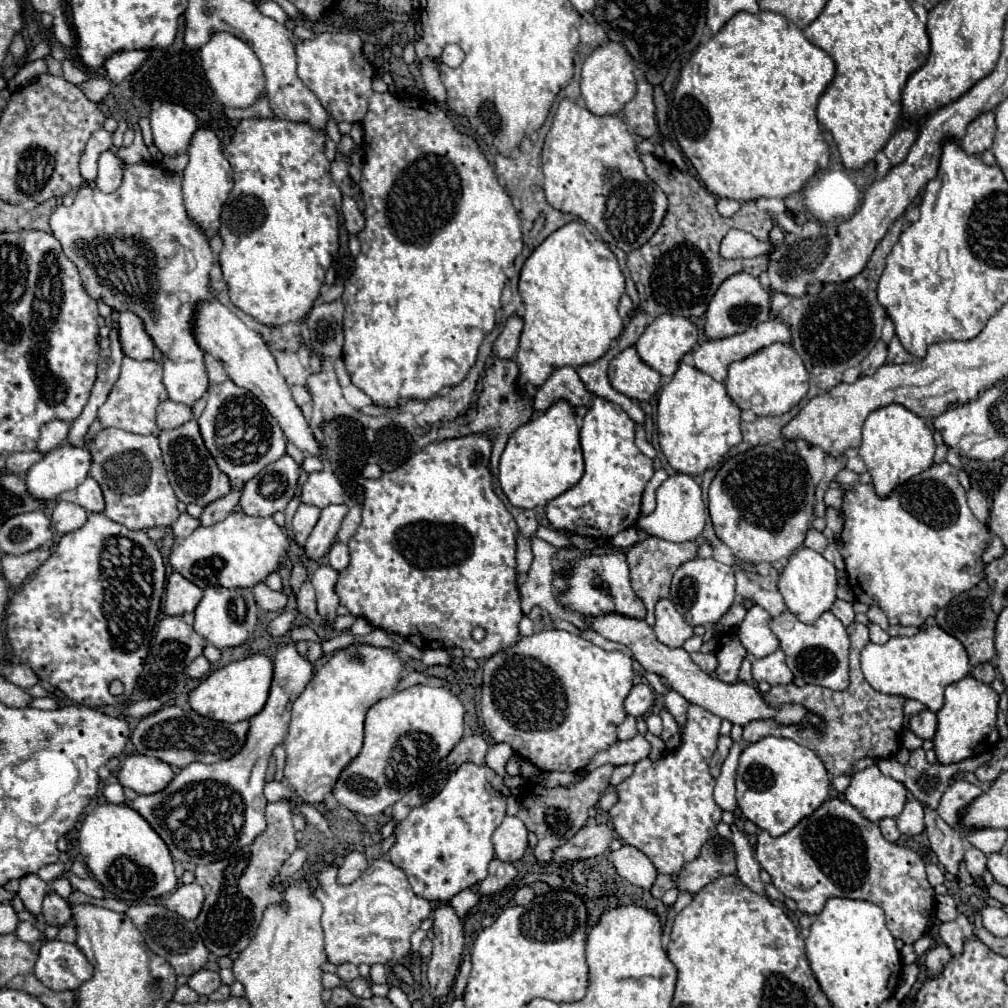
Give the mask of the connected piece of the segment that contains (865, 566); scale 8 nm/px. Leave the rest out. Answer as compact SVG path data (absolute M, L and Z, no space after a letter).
M947 462L931 466L907 480L887 498L879 498L871 484L857 484L845 492L841 512L845 526L839 540L839 552L845 560L849 586L859 602L879 606L889 618L889 624L921 626L953 596L971 590L985 578L985 562L981 556L991 542L991 532L987 524L979 522L969 510L957 470Z

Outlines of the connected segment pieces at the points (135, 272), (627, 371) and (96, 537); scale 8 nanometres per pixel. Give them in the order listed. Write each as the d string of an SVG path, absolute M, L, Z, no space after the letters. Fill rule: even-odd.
M137 164L137 166L127 166L125 168L125 178L123 178L123 184L113 192L113 194L101 194L97 188L91 190L91 186L81 186L75 194L75 202L71 206L57 206L55 212L51 214L51 230L53 230L53 236L61 242L67 258L79 268L79 274L83 278L83 286L85 290L95 298L95 300L103 300L107 306L111 306L115 312L123 312L123 310L131 310L135 312L137 316L143 318L145 322L145 330L149 332L149 336L153 338L155 346L163 352L163 384L169 392L169 398L179 402L179 404L187 404L187 406L193 406L205 392L207 392L207 386L209 386L209 380L207 380L207 374L205 374L205 366L203 366L203 350L197 346L197 340L193 336L193 330L191 330L191 318L193 318L193 310L195 310L195 304L199 300L205 300L209 298L209 270L211 270L211 246L207 242L207 238L203 236L203 232L187 218L187 212L185 212L185 206L183 206L183 192L181 192L181 178L177 174L169 174L167 170L163 170L163 166L159 164Z
M635 346L625 348L609 364L609 382L615 390L635 400L649 400L661 388L661 376L647 366Z
M89 514L85 526L61 536L45 564L9 600L7 640L21 664L59 688L71 702L91 708L127 702L145 664L163 590L165 564L149 536L143 530L129 530L103 514ZM113 680L125 686L121 696L109 692Z

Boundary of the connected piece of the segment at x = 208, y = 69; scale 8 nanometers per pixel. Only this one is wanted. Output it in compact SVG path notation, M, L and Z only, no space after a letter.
M213 32L209 36L209 42L201 46L201 60L205 76L217 96L217 100L223 106L229 108L245 108L251 106L259 94L265 92L265 76L259 58L249 48L247 42L239 40L237 36L231 36L229 32Z

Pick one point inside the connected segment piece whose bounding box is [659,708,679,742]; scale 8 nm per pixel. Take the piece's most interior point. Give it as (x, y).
(670, 728)

